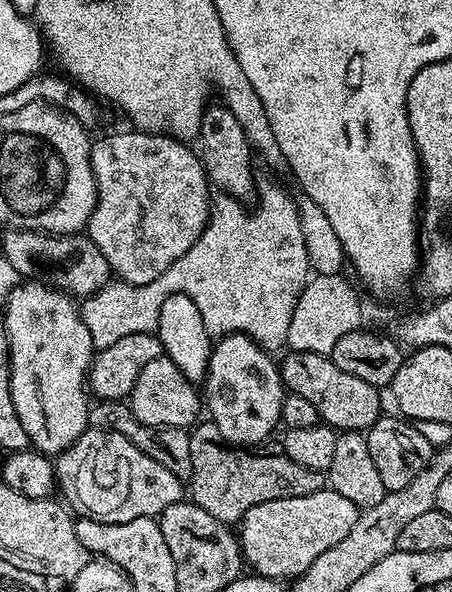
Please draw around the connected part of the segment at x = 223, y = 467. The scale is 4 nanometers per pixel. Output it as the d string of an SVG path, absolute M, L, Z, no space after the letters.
M200 422L190 432L190 499L202 506L206 514L232 526L243 520L250 506L274 502L278 498L302 498L306 494L321 492L326 486L323 472L298 466L288 456L263 456L260 450L241 450L221 442L220 431L211 422Z

